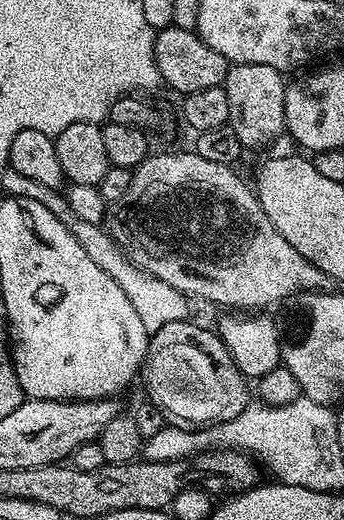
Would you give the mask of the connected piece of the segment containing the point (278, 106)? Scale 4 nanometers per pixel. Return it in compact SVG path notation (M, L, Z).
M232 64L225 76L223 88L227 91L229 125L238 135L244 150L263 149L273 144L284 134L286 121L286 78L282 70L264 66L263 64Z

